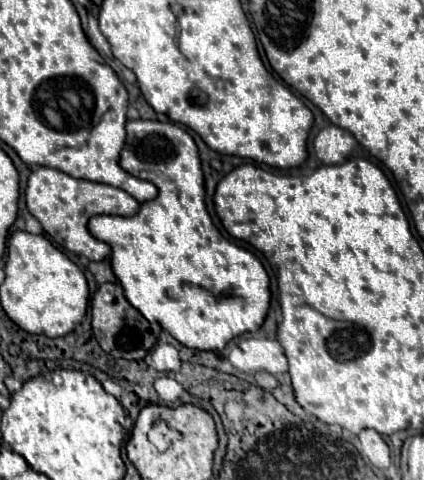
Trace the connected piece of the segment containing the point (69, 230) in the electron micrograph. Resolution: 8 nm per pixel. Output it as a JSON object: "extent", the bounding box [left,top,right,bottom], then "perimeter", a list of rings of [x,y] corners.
{"extent":[25,168,139,260],"perimeter":[[[39,168],[29,176],[25,200],[29,212],[41,222],[43,230],[65,250],[81,254],[89,260],[105,260],[111,254],[109,244],[95,240],[87,230],[87,222],[97,214],[115,214],[115,216],[133,216],[139,210],[139,202],[129,196],[125,190],[115,186],[97,184],[81,178],[73,178],[55,168]]]}

